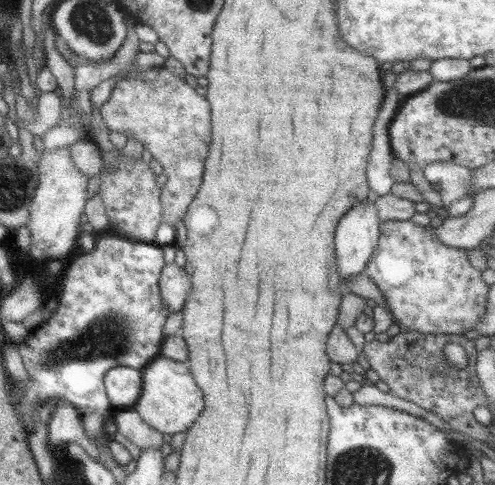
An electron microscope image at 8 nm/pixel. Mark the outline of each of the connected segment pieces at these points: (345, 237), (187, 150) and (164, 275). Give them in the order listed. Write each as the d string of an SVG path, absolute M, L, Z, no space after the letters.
M363 199L359 204L351 206L337 222L334 232L335 258L337 259L337 274L340 281L347 277L356 276L363 272L366 260L375 252L380 234L380 222L377 218L377 209L371 201Z
M159 65L150 66L145 70L131 71L122 79L115 81L107 100L98 109L109 131L119 132L125 138L139 142L142 153L147 158L153 158L159 162L166 178L166 182L159 191L161 223L174 229L177 221L182 221L201 184L204 160L210 147L210 106L207 99L197 94L195 89L182 78Z
M174 262L164 263L158 288L163 304L170 313L182 310L190 287L189 276L184 272L184 268L179 268Z

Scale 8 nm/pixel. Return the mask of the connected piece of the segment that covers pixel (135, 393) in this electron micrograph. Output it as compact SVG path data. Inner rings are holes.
M113 367L104 374L109 400L116 409L130 407L139 398L142 371L131 367Z

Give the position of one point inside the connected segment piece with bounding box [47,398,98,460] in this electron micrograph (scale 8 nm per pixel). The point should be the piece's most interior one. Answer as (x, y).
(64, 426)

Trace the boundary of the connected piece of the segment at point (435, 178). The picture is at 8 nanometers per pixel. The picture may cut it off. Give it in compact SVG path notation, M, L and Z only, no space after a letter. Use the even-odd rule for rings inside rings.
M437 160L422 166L422 173L425 180L436 187L445 208L454 200L474 194L474 190L470 187L474 169Z

